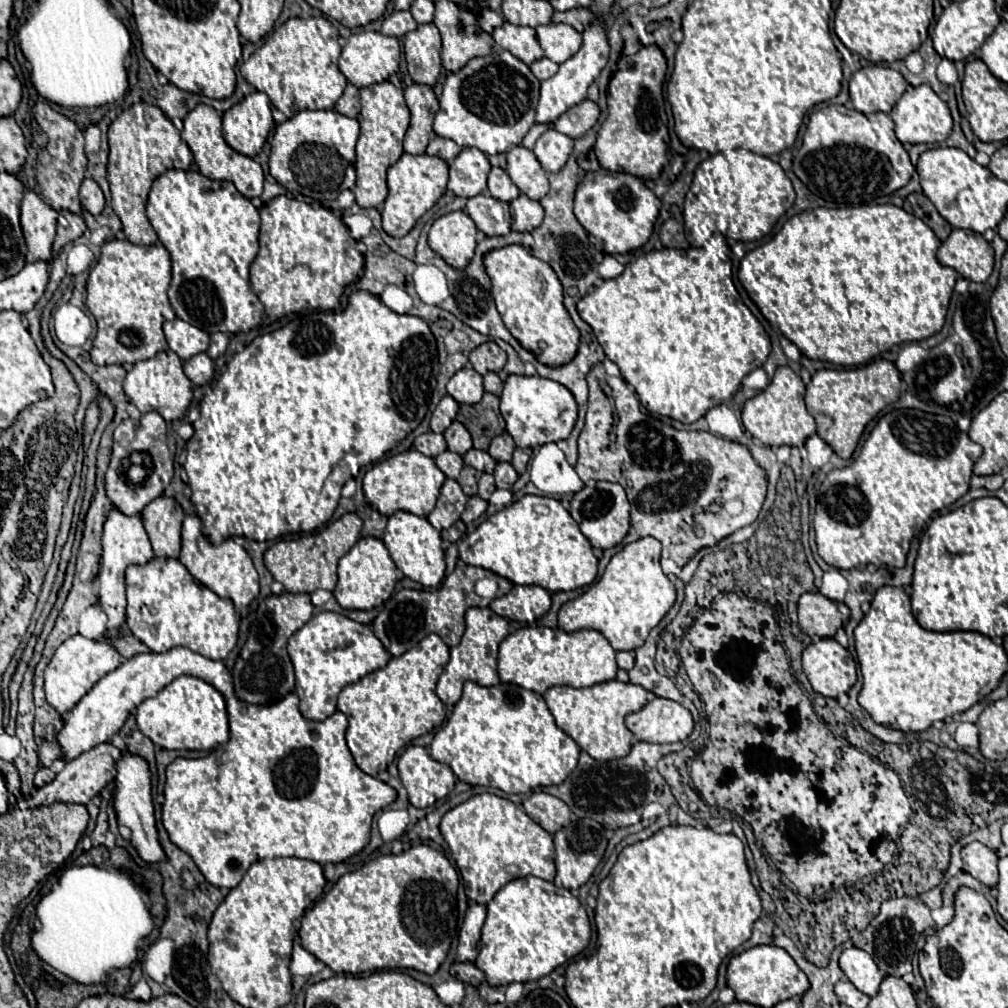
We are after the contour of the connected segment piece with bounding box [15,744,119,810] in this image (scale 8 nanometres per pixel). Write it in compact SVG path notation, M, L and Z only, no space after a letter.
M99 744L89 752L83 752L75 760L67 762L65 768L57 774L53 782L37 789L36 794L27 798L19 798L15 804L18 809L49 806L53 802L71 802L71 804L87 804L93 796L97 796L113 778L115 778L115 760L119 760L119 750L113 744Z

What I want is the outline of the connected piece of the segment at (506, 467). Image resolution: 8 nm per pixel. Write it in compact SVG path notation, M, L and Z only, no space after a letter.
M499 462L493 476L495 476L495 486L505 488L505 490L511 490L515 480L519 478L519 474L513 470L513 466L509 462Z

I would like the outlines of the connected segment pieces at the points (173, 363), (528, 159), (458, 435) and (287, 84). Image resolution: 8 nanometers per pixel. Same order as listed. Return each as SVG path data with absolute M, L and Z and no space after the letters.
M163 350L157 356L149 358L149 360L141 360L135 362L133 368L127 372L125 382L123 382L123 390L129 396L129 400L143 412L159 412L167 422L173 420L181 420L187 412L187 406L193 398L191 392L191 382L189 378L183 374L181 368L181 360L173 350Z
M515 146L507 152L507 174L515 182L515 186L527 194L527 198L541 200L547 190L547 172L539 166L533 150L525 150L521 146Z
M453 422L445 432L443 432L443 436L445 436L445 442L447 442L447 448L451 450L451 452L455 452L455 454L465 454L465 452L469 452L471 450L471 436L469 436L469 432L467 432L467 428L461 424L461 422Z
M323 16L319 18L291 18L263 42L255 54L241 64L241 74L259 92L265 92L271 104L287 118L301 110L333 110L341 98L347 78L337 68L341 54L339 32Z

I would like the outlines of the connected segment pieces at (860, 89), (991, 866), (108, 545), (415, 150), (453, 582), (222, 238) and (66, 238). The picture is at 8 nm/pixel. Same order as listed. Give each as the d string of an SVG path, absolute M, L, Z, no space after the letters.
M883 66L861 68L853 74L849 82L851 102L855 110L861 114L873 112L889 114L895 102L903 96L905 88L907 88L905 78L899 72Z
M971 842L961 850L961 858L965 864L965 872L969 872L973 878L977 878L981 884L993 888L997 886L999 874L997 874L997 854L989 850L981 842Z
M113 508L107 516L103 530L103 554L101 554L101 570L99 570L99 604L107 614L105 638L117 640L123 636L123 628L127 626L127 600L125 600L125 570L129 564L147 564L153 560L153 548L149 544L143 522L137 516L125 516L117 508Z
M429 86L405 88L405 102L411 110L411 126L403 140L405 152L413 156L425 154L425 148L433 138L433 118L439 110L439 102Z
M459 564L443 580L443 584L433 592L427 592L427 590L399 590L399 592L395 592L383 604L379 616L373 620L371 628L391 656L405 654L407 650L417 646L421 638L425 638L431 632L437 632L447 646L457 646L461 642L461 636L463 636L463 630L465 630L465 612L473 606L483 608L491 602L491 598L479 598L473 590L475 582L481 580L481 578L495 580L497 586L499 586L499 594L507 594L513 588L513 584L507 578L501 578L491 570Z
M167 170L153 182L147 202L147 218L161 244L171 254L173 278L169 286L169 302L181 320L199 326L199 330L207 334L239 334L261 326L263 304L251 292L249 284L249 266L259 252L259 212L231 182L213 182L195 170Z
M63 214L59 216L57 222L57 238L53 242L53 258L61 252L61 248L73 240L77 240L85 230L85 224L79 216L73 216L73 220L67 220Z

